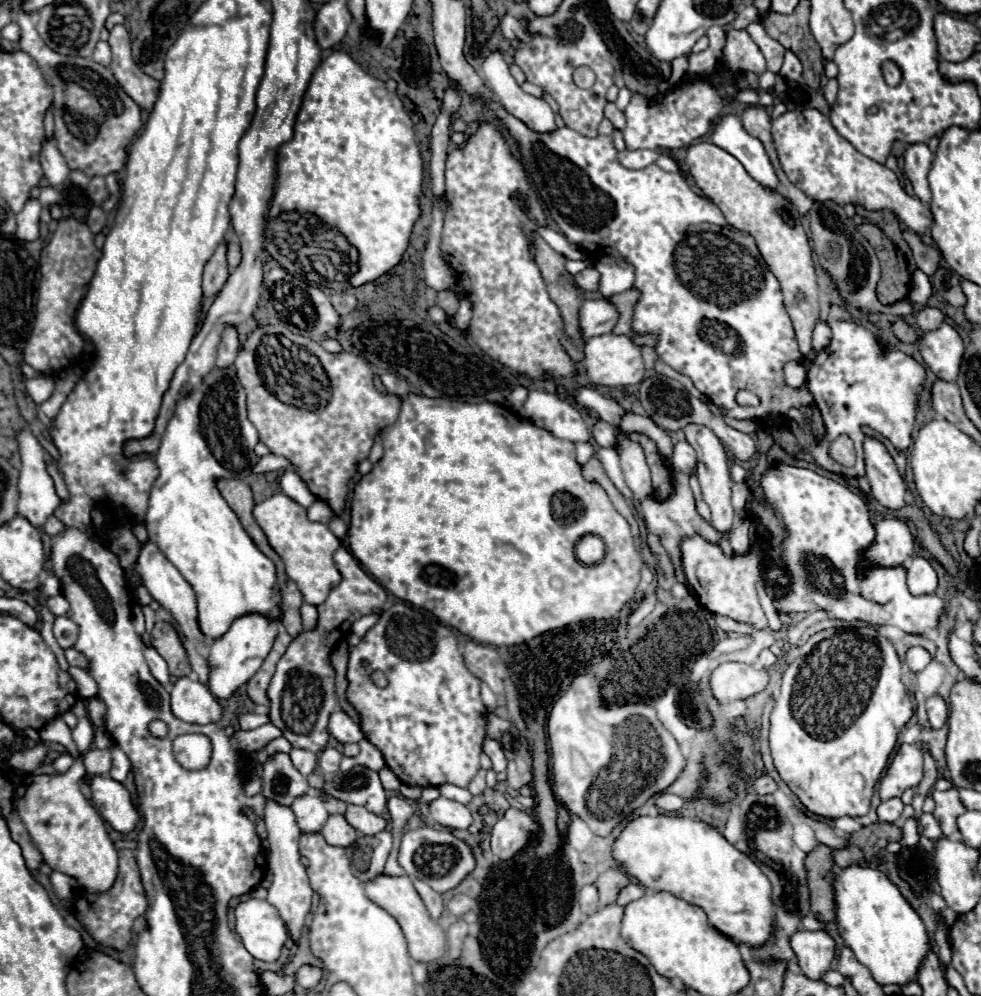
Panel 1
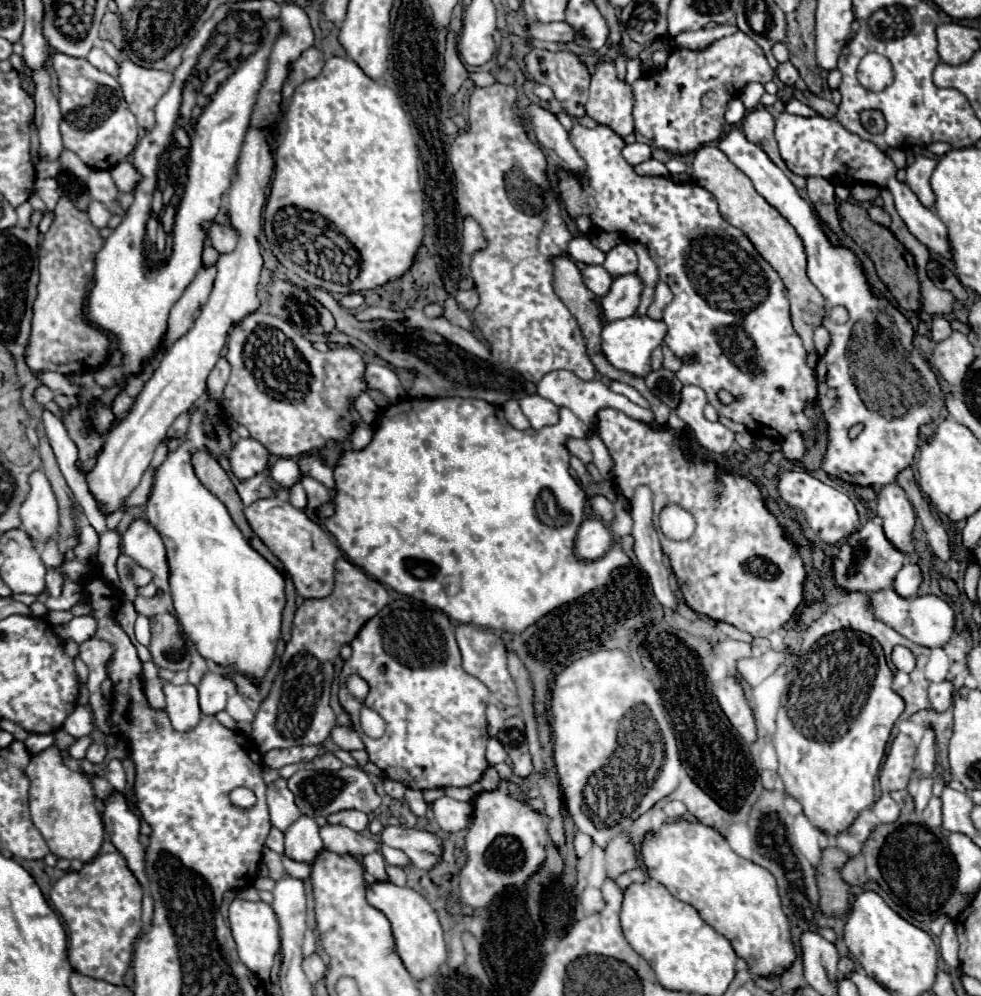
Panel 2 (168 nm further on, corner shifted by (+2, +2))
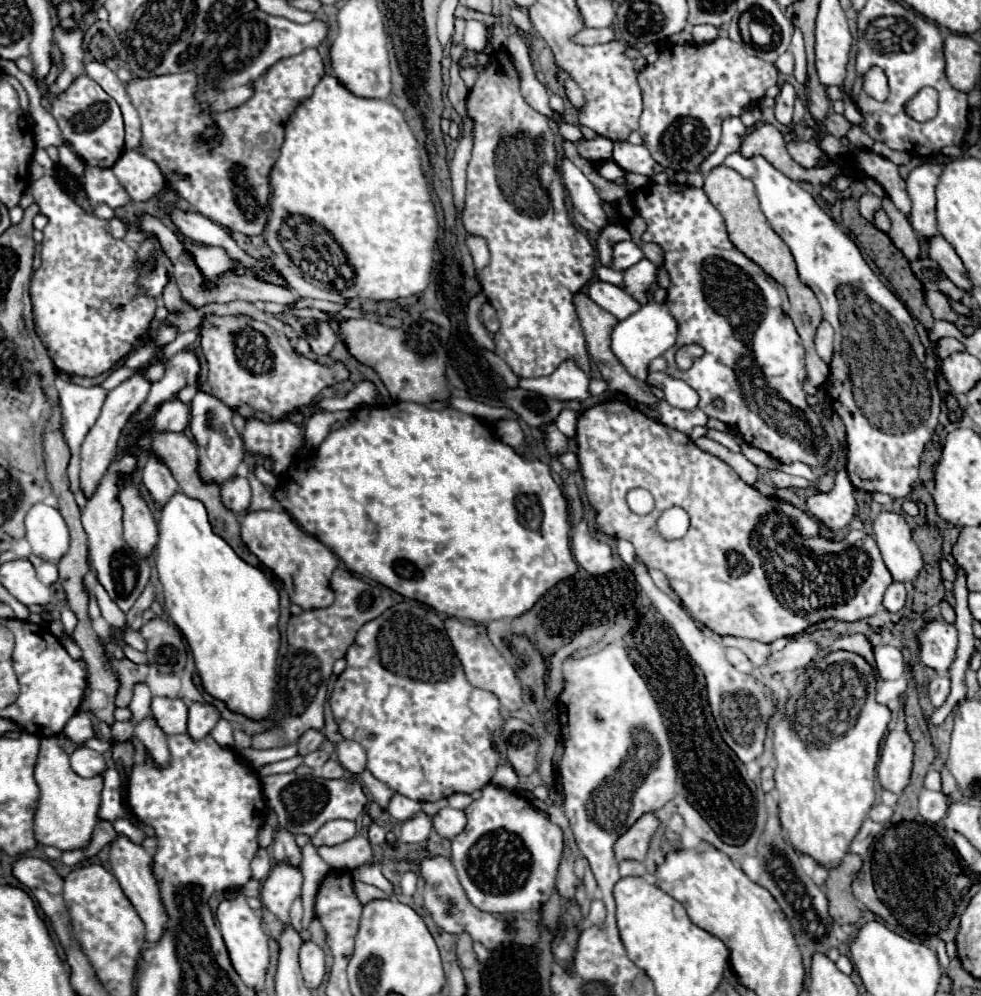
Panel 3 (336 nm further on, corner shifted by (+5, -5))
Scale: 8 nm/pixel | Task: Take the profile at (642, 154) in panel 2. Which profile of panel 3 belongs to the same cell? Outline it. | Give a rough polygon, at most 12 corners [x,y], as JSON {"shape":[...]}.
{"shape":[[617,141],[613,161],[627,173],[655,177],[645,145]]}

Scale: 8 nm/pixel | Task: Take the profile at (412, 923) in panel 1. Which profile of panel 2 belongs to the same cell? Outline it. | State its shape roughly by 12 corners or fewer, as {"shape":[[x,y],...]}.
{"shape":[[374,882],[368,904],[392,926],[414,980],[446,962],[432,906],[412,888]]}

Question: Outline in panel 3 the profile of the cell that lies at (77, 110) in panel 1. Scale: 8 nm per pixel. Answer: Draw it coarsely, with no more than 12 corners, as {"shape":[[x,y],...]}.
{"shape":[[87,75],[51,101],[85,165],[125,153],[123,113]]}

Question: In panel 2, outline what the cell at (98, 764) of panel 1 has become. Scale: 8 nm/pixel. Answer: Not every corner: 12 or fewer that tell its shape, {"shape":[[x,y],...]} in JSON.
{"shape":[[96,744],[86,752],[86,760],[100,764],[106,756],[106,746]]}

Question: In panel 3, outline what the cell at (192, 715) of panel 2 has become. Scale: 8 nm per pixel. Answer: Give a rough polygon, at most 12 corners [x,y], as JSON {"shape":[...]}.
{"shape":[[155,697],[151,713],[165,735],[187,733],[179,697]]}

